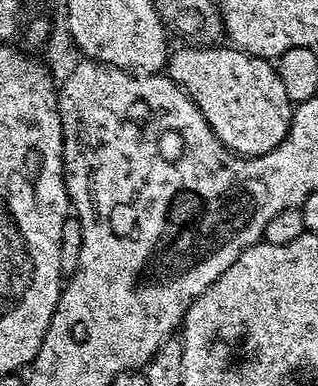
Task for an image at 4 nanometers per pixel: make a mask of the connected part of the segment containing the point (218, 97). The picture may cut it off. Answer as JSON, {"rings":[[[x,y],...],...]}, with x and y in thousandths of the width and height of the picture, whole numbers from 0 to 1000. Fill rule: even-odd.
{"rings":[[[723,114],[569,122],[531,142],[528,199],[585,236],[695,368],[739,399],[855,394],[912,339],[918,267],[858,158],[770,140]]]}

